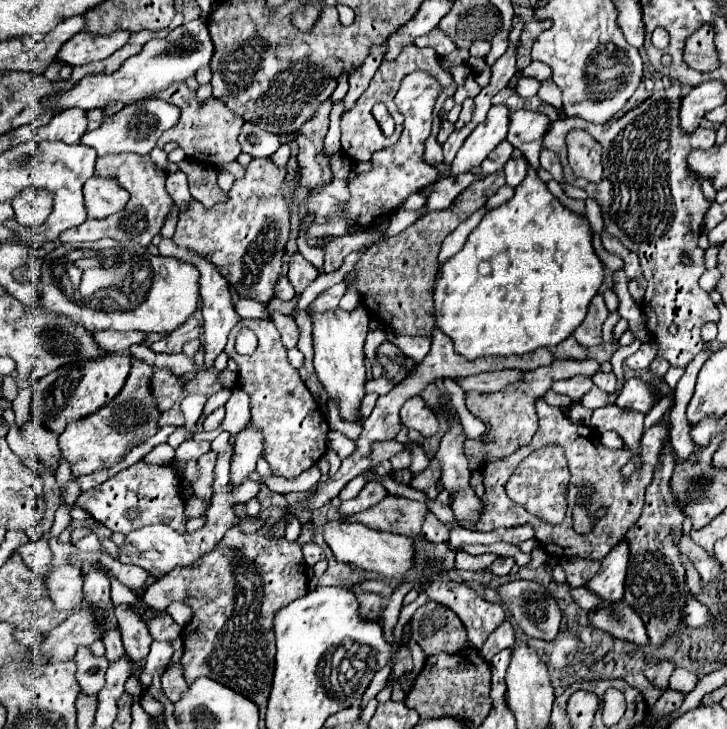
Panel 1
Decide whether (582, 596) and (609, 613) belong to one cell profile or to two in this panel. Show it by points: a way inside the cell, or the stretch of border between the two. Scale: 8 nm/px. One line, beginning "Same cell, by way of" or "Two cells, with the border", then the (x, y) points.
Two cells, with the border (589, 613), (592, 613), (593, 611), (595, 611), (595, 609), (599, 609), (599, 607), (603, 605), (604, 600)

